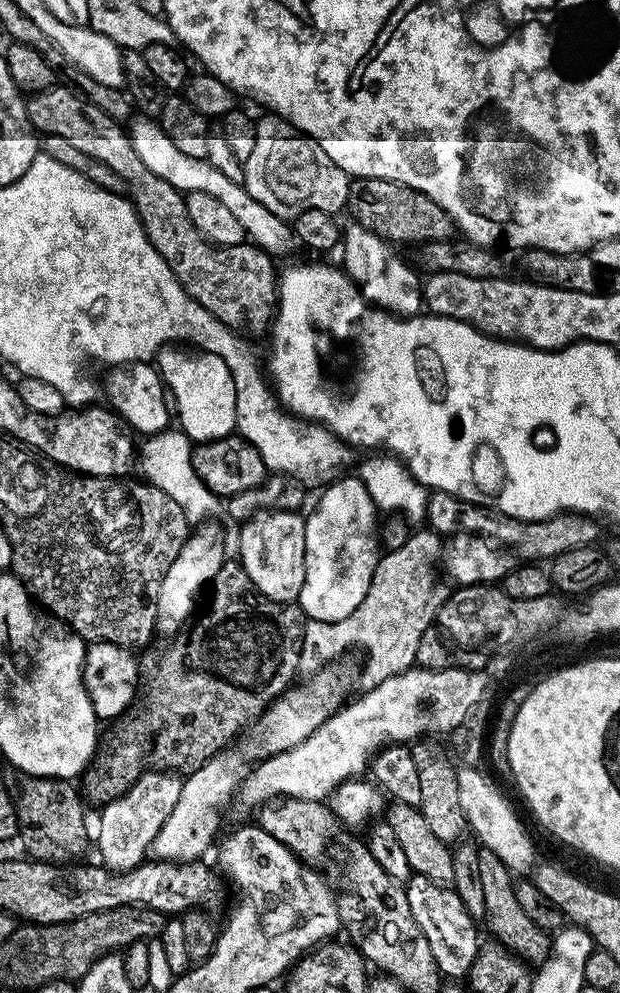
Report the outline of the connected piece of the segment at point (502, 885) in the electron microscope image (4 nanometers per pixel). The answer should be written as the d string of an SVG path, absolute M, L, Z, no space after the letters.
M480 848L478 854L478 867L480 880L482 881L482 891L486 898L486 914L483 923L488 924L491 935L499 942L520 957L521 960L532 966L539 966L548 958L548 953L552 950L552 941L549 933L544 932L538 926L534 926L534 921L522 910L518 903L518 898L514 898L514 876L489 848Z

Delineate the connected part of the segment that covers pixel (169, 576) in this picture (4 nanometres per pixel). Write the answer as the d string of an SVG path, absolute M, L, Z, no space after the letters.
M208 526L197 527L189 535L186 543L180 547L178 558L174 558L170 570L166 570L166 578L162 578L162 590L158 590L156 603L156 632L167 638L175 637L193 619L202 593L226 562L223 534L216 528L204 527Z

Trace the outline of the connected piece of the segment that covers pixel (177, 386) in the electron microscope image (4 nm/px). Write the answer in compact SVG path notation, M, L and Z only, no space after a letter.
M173 345L162 346L154 364L167 391L175 396L179 429L193 443L208 443L231 435L236 429L236 387L229 367L213 352L188 352Z

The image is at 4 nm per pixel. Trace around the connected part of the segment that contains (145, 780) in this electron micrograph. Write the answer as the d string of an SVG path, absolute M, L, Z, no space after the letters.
M149 770L143 772L119 798L103 805L100 833L95 833L94 844L96 848L100 847L100 856L108 867L106 869L113 873L128 872L145 862L146 853L151 849L158 830L162 830L166 818L170 818L170 810L174 810L174 805L178 803L181 783L181 777L171 770Z

